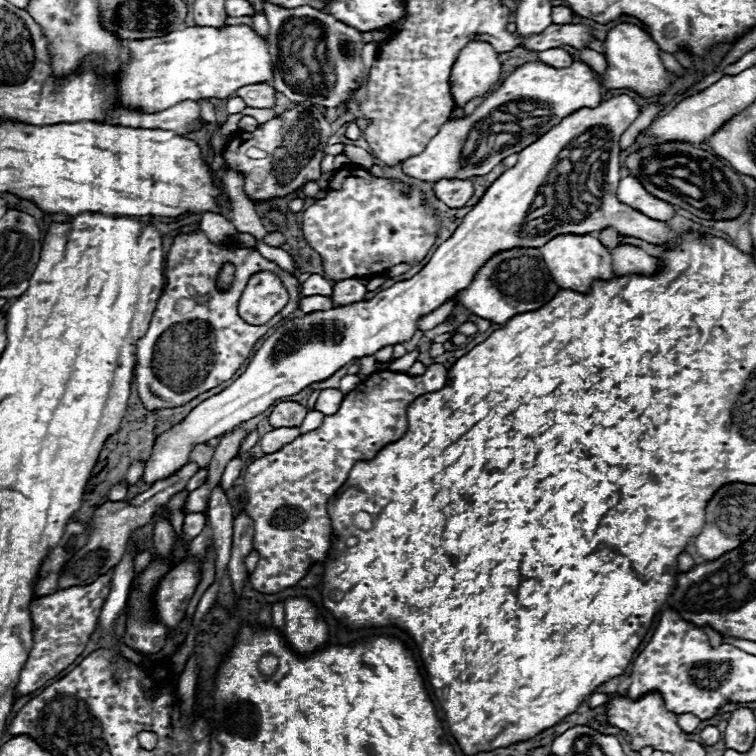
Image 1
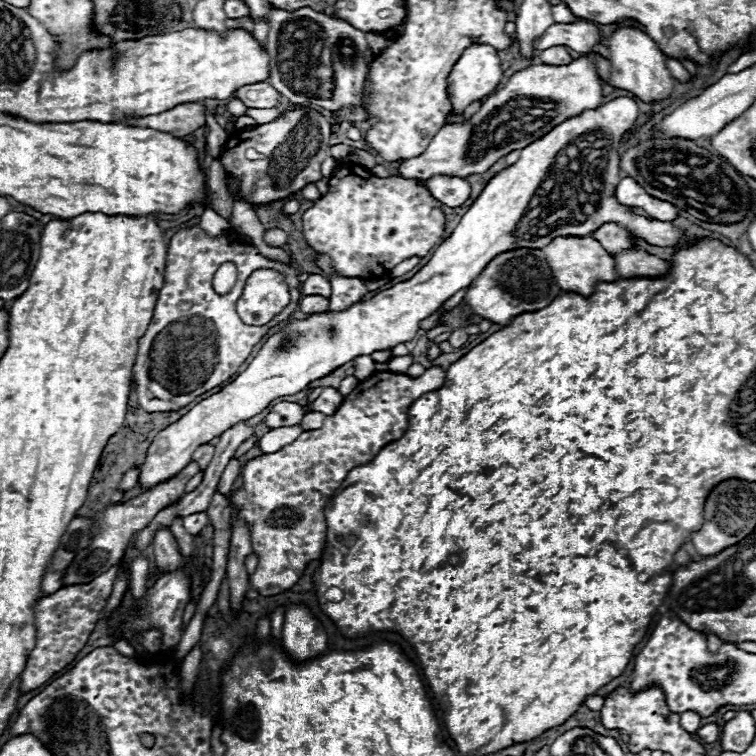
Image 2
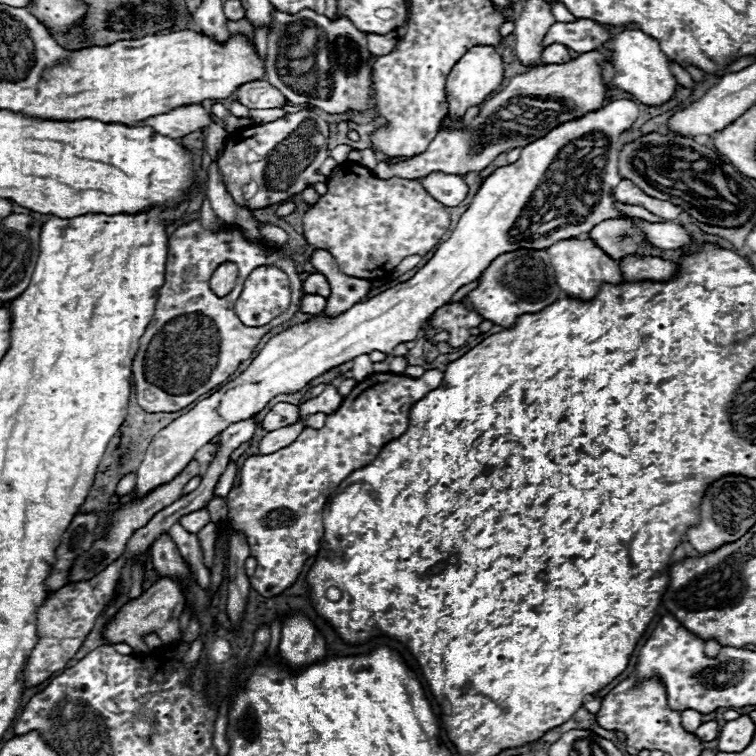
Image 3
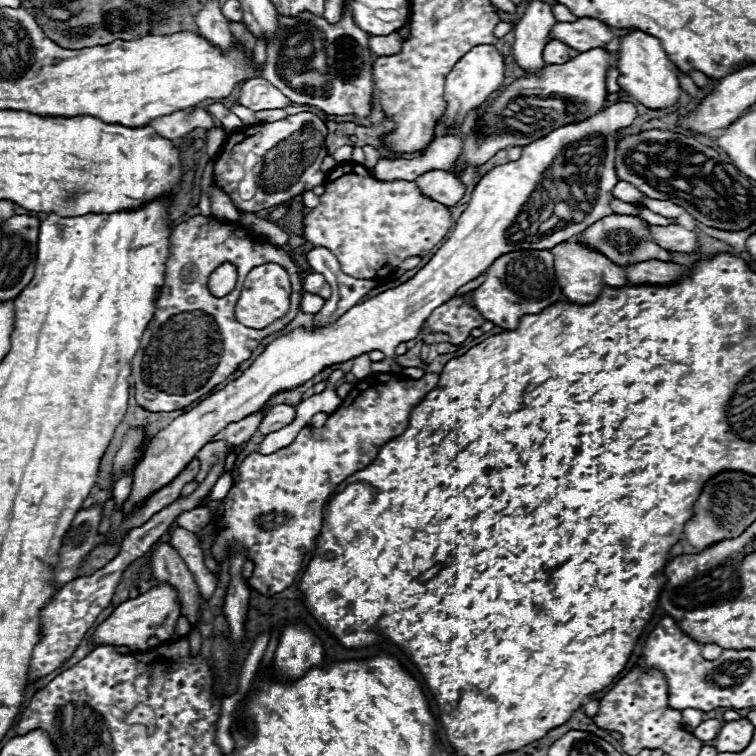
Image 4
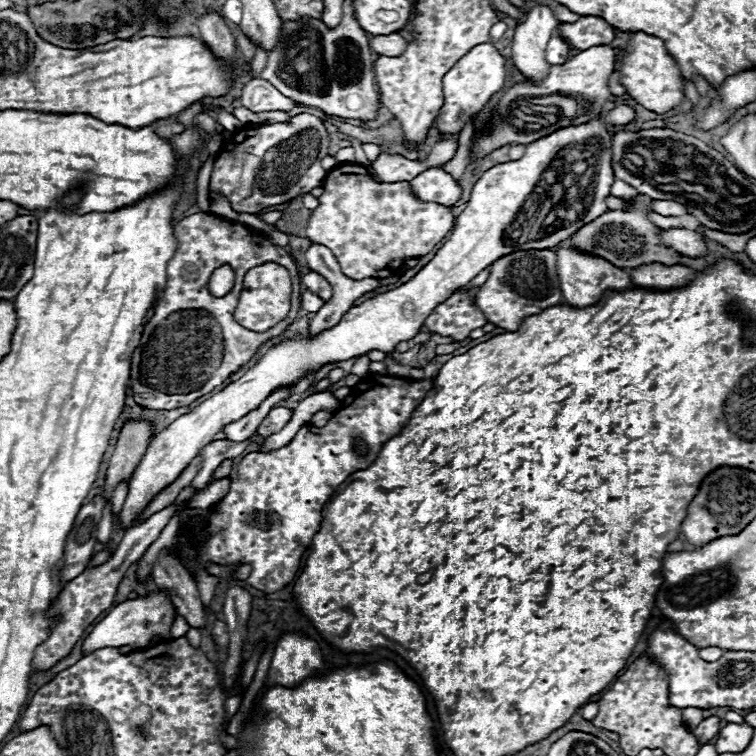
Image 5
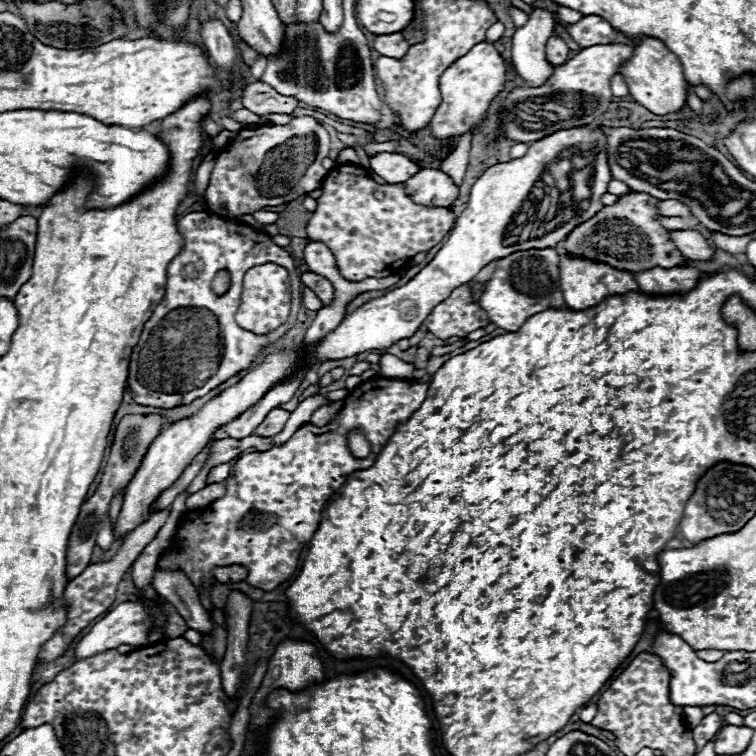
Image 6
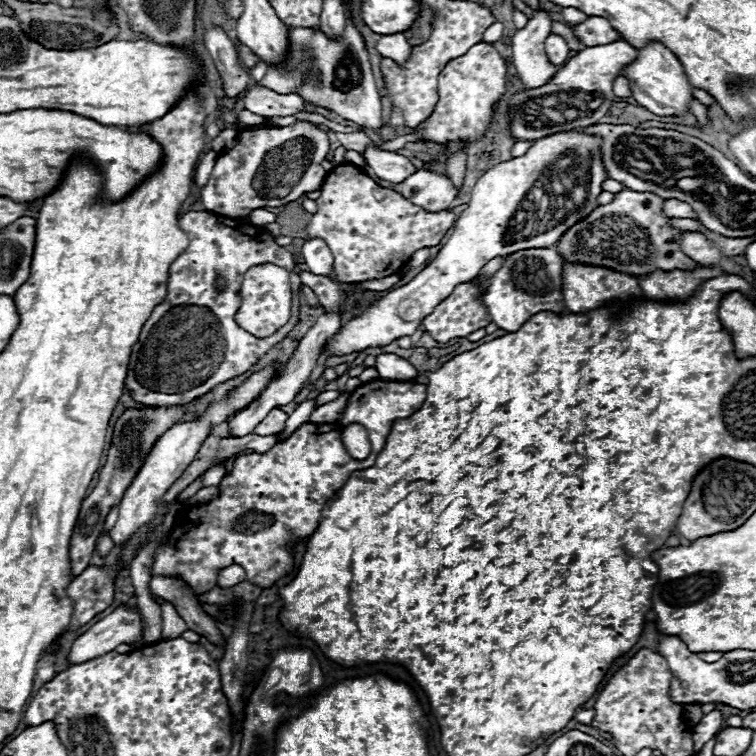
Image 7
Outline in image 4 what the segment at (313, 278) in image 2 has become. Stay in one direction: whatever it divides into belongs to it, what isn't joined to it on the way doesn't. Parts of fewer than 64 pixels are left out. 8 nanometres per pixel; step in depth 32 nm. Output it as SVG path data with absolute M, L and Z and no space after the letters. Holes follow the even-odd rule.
M316 272L308 274L308 276L302 280L302 284L304 284L304 286L302 286L304 292L318 294L318 296L322 296L324 300L330 298L330 284L326 282L326 278L324 278L322 274L316 274Z

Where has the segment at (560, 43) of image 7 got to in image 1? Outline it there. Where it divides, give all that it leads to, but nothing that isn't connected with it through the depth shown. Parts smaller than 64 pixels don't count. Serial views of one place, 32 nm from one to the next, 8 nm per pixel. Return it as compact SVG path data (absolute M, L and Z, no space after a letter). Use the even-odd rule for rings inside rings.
M564 48L544 50L544 52L540 52L538 60L544 62L544 64L548 64L548 66L554 66L554 68L568 68L574 62L574 58Z

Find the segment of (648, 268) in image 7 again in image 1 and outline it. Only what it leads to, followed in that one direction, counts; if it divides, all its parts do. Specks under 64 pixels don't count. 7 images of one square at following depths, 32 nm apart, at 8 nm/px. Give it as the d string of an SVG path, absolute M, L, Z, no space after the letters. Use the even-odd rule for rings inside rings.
M602 230L600 234L598 234L598 238L602 240L602 244L610 250L610 248L614 248L614 246L618 246L618 244L624 244L624 242L618 242L618 236L620 234L616 234L614 230Z

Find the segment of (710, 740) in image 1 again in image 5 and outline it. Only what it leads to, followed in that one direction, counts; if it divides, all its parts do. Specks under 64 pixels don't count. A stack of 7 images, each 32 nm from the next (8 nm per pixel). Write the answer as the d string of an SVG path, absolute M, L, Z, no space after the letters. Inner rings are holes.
M710 716L710 718L702 720L702 722L692 730L692 734L696 736L696 740L698 740L700 746L702 746L702 744L710 742L710 740L718 734L720 728L722 728L722 720L716 718L716 716Z

